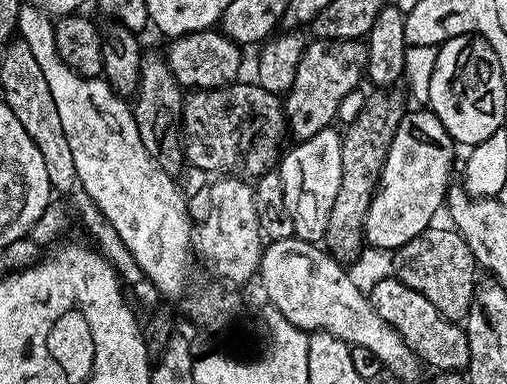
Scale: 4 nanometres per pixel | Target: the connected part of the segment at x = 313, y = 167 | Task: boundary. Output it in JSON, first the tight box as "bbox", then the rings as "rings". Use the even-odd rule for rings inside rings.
{"bbox":[278,127,342,241],"rings":[[[332,127],[323,129],[318,131],[318,135],[293,144],[293,149],[289,153],[287,150],[278,162],[278,171],[282,175],[282,191],[286,195],[286,211],[290,211],[290,219],[294,219],[295,236],[304,241],[324,241],[330,207],[334,207],[338,187],[342,183],[341,134],[334,130]]]}

